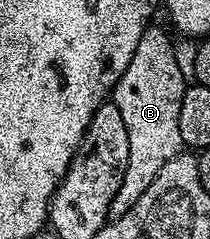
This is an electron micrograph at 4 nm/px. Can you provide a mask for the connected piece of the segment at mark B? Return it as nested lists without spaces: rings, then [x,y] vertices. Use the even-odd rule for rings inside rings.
[[[149,26],[145,28],[142,38],[138,38],[138,46],[134,49],[134,58],[130,58],[130,66],[122,74],[122,78],[116,83],[116,87],[110,93],[111,103],[118,106],[122,113],[122,123],[126,125],[126,134],[130,137],[130,158],[126,162],[126,174],[122,178],[122,186],[112,203],[111,215],[113,217],[126,214],[142,194],[146,194],[146,186],[158,178],[158,170],[170,162],[170,158],[181,155],[184,143],[182,134],[178,134],[178,110],[182,110],[182,98],[186,87],[186,79],[179,69],[176,60],[177,49],[168,42],[168,36],[160,28]]]

